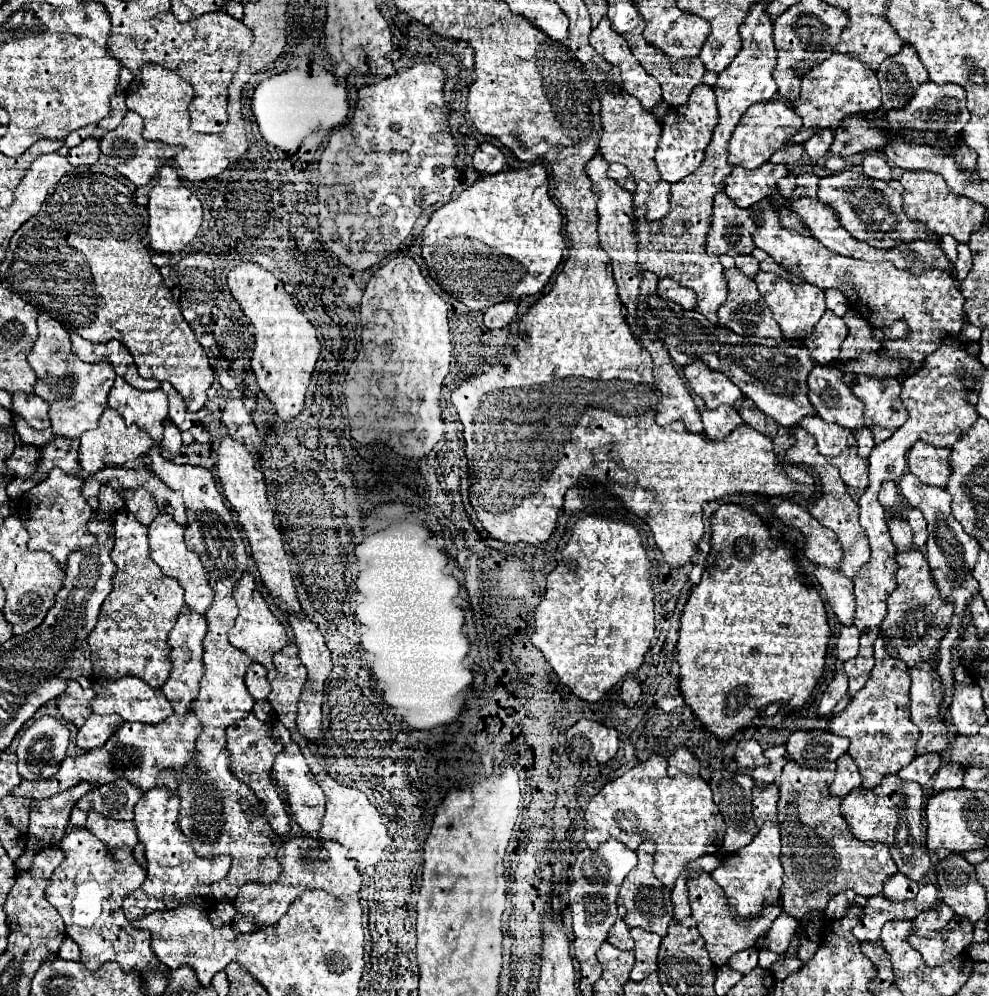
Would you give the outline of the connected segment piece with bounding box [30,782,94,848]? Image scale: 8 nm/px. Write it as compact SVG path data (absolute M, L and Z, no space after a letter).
M80 782L66 792L54 794L44 800L32 800L30 804L30 834L44 842L44 848L60 846L66 828L70 824L70 810L80 796L90 792L94 786L90 782Z

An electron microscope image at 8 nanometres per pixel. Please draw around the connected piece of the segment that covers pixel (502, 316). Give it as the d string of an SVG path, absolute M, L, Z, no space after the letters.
M502 302L494 304L484 312L484 324L494 330L494 328L504 328L512 324L518 316L518 304L516 302Z

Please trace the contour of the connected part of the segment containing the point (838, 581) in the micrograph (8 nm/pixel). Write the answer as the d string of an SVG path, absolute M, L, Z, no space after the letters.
M816 568L816 578L826 592L826 598L838 616L840 624L854 624L854 584L850 578L844 578L844 574L828 570L828 568Z

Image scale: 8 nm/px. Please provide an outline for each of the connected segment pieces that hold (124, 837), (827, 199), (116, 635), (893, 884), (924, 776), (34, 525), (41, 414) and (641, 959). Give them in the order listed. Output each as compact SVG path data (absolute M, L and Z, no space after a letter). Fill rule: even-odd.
M94 810L88 812L86 828L98 840L102 840L110 850L118 850L122 846L134 848L138 844L136 826L132 822L118 822L118 820L112 820L112 818L104 818L102 814L98 814Z
M842 170L834 172L830 176L820 178L818 184L818 198L820 202L832 206L836 210L836 216L840 218L840 224L858 240L868 242L874 248L894 248L900 242L910 242L916 238L926 238L934 234L924 224L916 220L908 220L908 216L902 210L902 186L892 182L886 184L882 180L868 178L858 172ZM922 230L922 234L920 234Z
M120 512L114 520L116 542L112 560L118 566L114 574L114 588L102 604L98 624L88 636L92 648L94 678L124 678L136 676L148 686L160 690L170 674L170 646L168 634L182 612L184 588L174 578L162 574L150 558L148 528L140 524L130 512Z
M896 872L892 874L892 878L886 878L884 882L884 888L882 888L882 894L894 902L898 900L908 900L908 898L914 898L918 894L918 884L912 882L910 878L906 878L904 874Z
M922 754L922 756L916 756L904 770L900 770L898 776L924 786L928 784L928 780L936 774L940 766L942 766L940 754Z
M54 468L46 480L38 482L32 490L24 492L16 502L16 510L30 532L28 550L32 552L44 550L52 554L60 568L66 566L66 558L72 552L96 544L96 536L88 530L92 508L88 506L86 498L80 494L80 488L82 488L82 478L64 474L62 470Z
M12 394L12 414L24 418L30 428L50 428L48 402L36 394Z
M632 928L632 938L636 940L636 962L630 974L630 980L644 980L648 974L652 974L656 970L656 956L658 956L658 946L660 946L660 936L640 930L640 928Z

